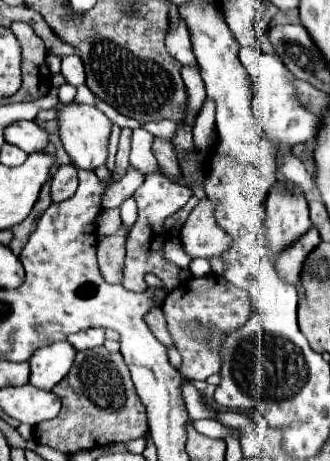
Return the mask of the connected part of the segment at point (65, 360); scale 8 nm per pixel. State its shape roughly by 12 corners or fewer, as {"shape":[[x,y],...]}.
{"shape":[[67,341],[37,349],[29,383],[51,389],[69,373]]}

